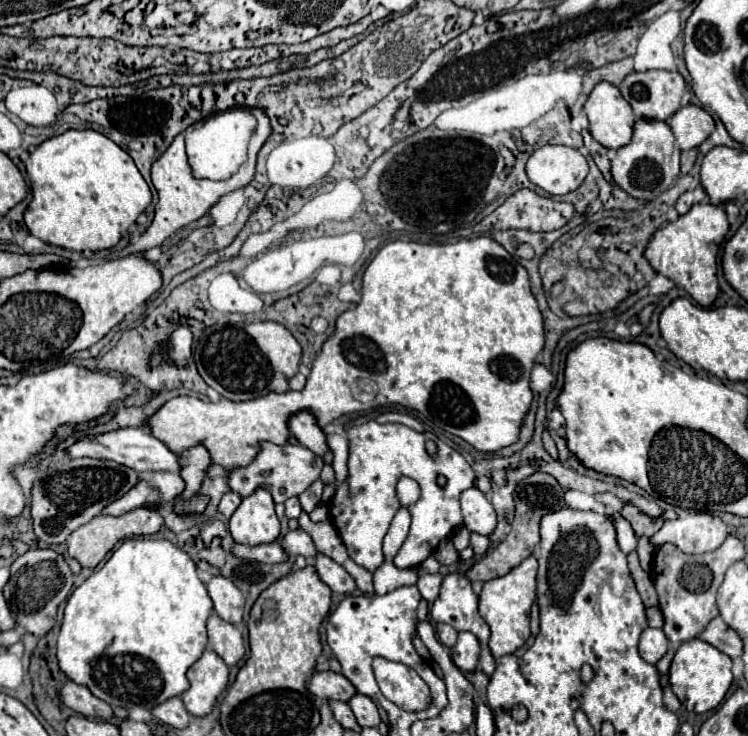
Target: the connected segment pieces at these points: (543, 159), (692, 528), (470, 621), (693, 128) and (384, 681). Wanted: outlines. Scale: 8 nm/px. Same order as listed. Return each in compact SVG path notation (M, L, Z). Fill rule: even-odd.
M548 144L528 158L526 174L530 182L540 186L544 192L560 196L576 190L584 182L588 162L576 148Z
M688 514L684 518L666 520L652 536L654 546L664 542L676 544L684 554L704 554L716 550L728 536L728 526L714 514Z
M448 574L442 582L442 588L440 588L440 596L434 600L432 608L430 608L430 618L434 622L444 622L444 624L450 624L457 632L470 631L480 642L480 648L482 648L482 658L480 658L480 668L486 676L492 676L494 672L494 658L490 654L490 648L488 648L488 638L490 638L490 630L488 630L488 624L486 620L480 616L478 612L478 596L474 594L472 586L470 586L470 580L464 576L464 574Z
M686 104L670 118L670 128L680 150L690 150L698 148L712 134L714 120L704 108Z
M374 658L374 674L382 694L404 710L424 710L430 702L430 692L426 682L408 666L390 662L384 658Z

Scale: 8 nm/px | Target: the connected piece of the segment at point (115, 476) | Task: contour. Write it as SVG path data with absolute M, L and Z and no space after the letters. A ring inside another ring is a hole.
M92 462L92 466L72 468L68 472L52 472L32 486L32 528L38 540L46 544L64 542L76 528L90 522L102 512L104 506L122 498L132 486L138 484L138 474L116 462Z

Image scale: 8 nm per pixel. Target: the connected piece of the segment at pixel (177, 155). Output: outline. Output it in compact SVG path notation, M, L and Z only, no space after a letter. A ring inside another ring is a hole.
M256 110L254 112L254 118L256 118L256 130L250 138L250 144L248 144L248 160L244 166L240 166L240 170L236 174L232 174L230 178L226 180L204 180L204 178L196 178L190 170L190 164L188 164L188 158L186 158L186 146L184 146L184 136L186 132L178 134L174 138L174 142L168 146L168 150L152 164L152 184L158 192L158 202L154 206L154 220L152 224L146 228L146 232L140 236L138 242L126 246L122 252L114 252L112 258L116 256L128 256L128 254L136 254L136 252L144 252L144 250L150 250L150 248L156 248L160 246L170 234L174 234L176 230L180 230L182 226L186 226L188 222L194 222L198 218L202 218L210 206L224 194L232 192L232 190L238 190L238 188L244 188L252 176L254 176L254 168L256 168L256 154L258 150L262 148L262 144L266 142L266 138L270 136L270 122L266 118L266 114L262 110Z

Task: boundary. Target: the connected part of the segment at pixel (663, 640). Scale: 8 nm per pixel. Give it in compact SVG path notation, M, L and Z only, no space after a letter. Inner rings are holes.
M646 628L640 636L638 650L648 664L656 664L668 650L668 638L660 628Z

